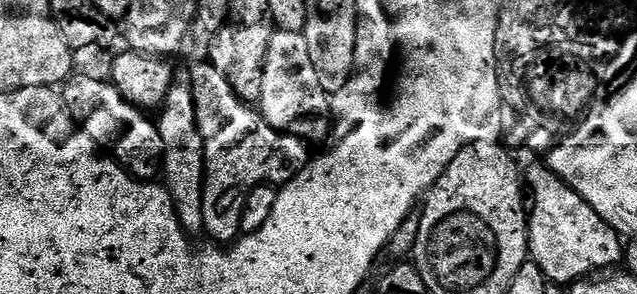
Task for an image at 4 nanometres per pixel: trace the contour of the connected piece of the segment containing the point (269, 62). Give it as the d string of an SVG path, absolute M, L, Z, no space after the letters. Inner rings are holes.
M278 29L271 34L262 66L260 110L268 125L311 144L331 134L332 107L326 92L320 89L316 81L316 69L312 69L312 57L308 57L308 41L303 32Z

